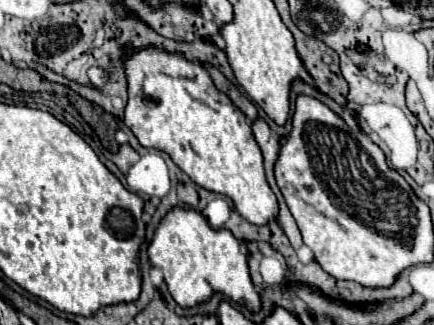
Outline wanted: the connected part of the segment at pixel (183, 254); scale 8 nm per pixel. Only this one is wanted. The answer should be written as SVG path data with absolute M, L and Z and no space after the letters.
M173 207L161 219L155 229L153 241L147 249L151 265L163 271L165 283L173 299L181 307L193 307L211 297L211 293L221 293L247 309L259 309L259 295L253 289L247 257L241 251L241 243L227 229L213 229L201 211L191 207Z

